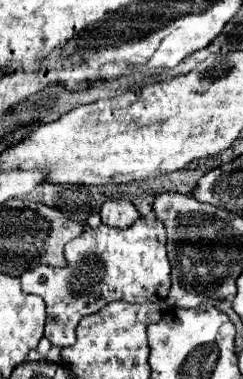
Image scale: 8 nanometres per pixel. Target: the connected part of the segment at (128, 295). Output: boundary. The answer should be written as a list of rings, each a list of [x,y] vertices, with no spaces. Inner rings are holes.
[[[138,217],[132,227],[116,229],[100,225],[86,229],[66,245],[68,267],[38,265],[22,273],[22,289],[40,295],[46,301],[44,337],[56,347],[68,347],[76,341],[76,325],[82,317],[96,313],[108,301],[126,299],[132,303],[164,299],[170,291],[170,261],[166,245],[158,239],[164,223],[156,217]]]

